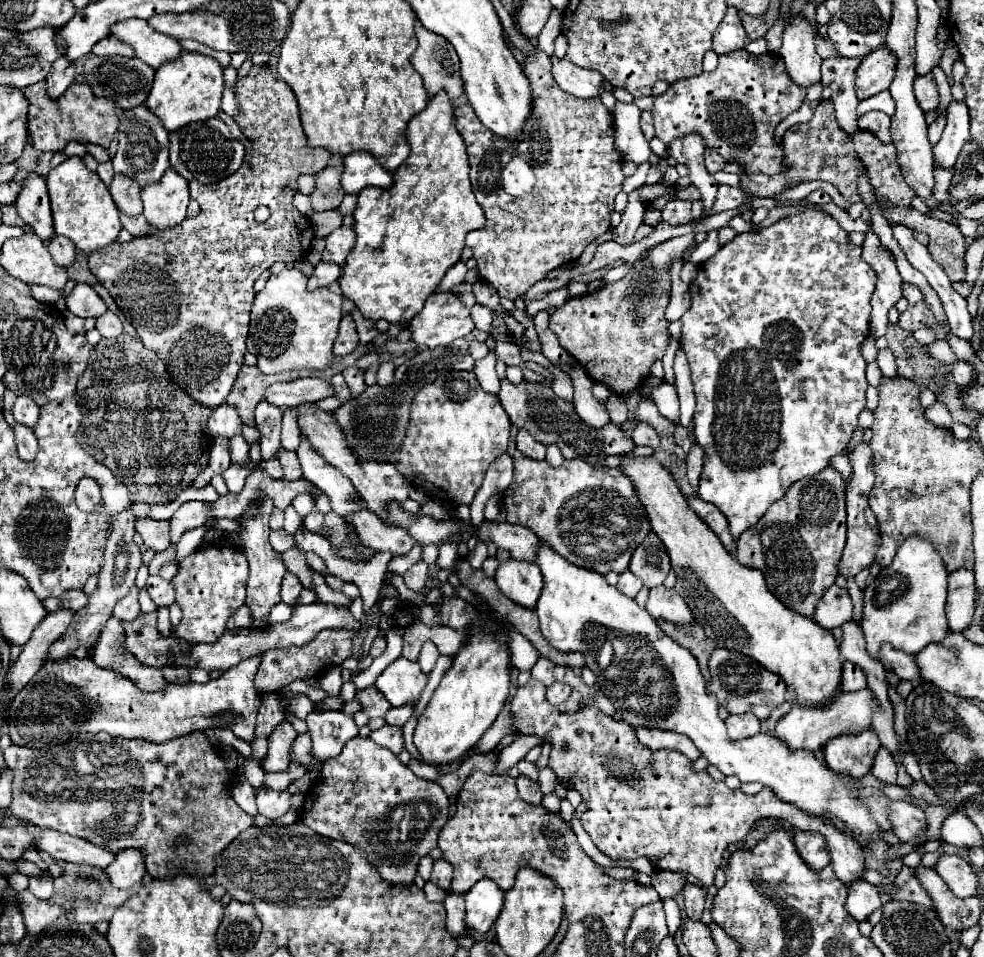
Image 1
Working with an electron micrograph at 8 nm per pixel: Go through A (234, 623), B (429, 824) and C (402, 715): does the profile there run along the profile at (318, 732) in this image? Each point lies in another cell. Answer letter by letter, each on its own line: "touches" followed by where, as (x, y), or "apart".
A: apart
B: touches (340, 751)
C: apart

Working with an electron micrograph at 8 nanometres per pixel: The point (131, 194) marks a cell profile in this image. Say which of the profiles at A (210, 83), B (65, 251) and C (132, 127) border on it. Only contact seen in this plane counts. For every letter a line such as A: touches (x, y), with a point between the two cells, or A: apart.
A: apart
B: apart
C: touches (129, 177)

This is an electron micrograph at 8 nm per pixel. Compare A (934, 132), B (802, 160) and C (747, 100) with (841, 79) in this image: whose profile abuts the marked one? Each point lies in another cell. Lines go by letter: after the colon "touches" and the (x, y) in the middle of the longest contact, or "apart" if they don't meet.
A: apart
B: touches (837, 119)
C: apart

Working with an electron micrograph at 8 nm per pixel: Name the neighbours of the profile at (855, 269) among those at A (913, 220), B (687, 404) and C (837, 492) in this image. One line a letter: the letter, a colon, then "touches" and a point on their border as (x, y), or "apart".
A: apart
B: touches (692, 384)
C: touches (781, 498)

